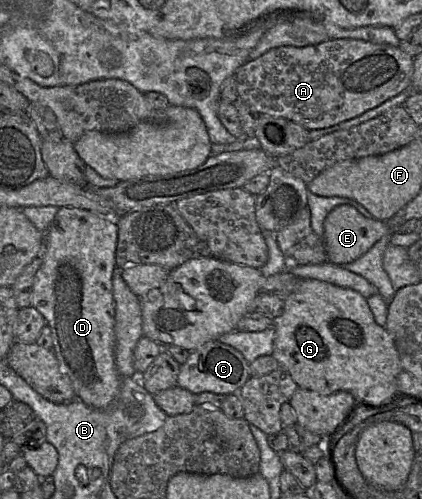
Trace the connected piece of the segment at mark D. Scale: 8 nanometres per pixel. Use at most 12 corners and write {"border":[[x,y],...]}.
{"border":[[59,207],[31,306],[75,399],[106,408],[117,219]]}

